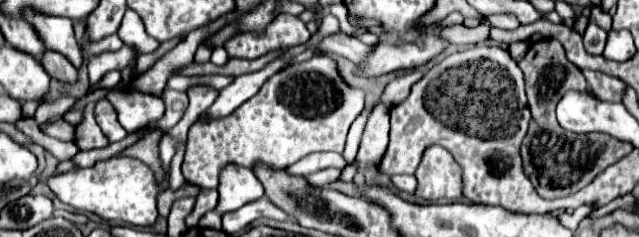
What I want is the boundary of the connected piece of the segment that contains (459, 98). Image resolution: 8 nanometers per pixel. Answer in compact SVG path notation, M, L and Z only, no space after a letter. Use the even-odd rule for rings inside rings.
M475 45L473 49L453 53L441 63L433 65L411 89L409 97L391 109L391 141L381 161L381 171L387 175L413 175L423 151L431 145L441 145L448 149L455 161L462 167L463 195L475 203L485 203L505 207L509 211L521 213L555 213L567 210L562 202L541 199L533 189L531 181L523 173L523 163L519 155L521 139L527 133L531 113L525 97L525 81L519 65L511 59L509 51L497 45ZM473 87L491 87L489 91L475 91Z

